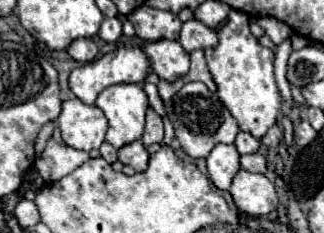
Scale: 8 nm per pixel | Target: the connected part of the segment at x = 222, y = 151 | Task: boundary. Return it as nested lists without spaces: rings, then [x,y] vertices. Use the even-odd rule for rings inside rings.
[[[216,144],[206,158],[206,168],[214,186],[228,190],[234,174],[240,170],[240,154],[234,144]]]

